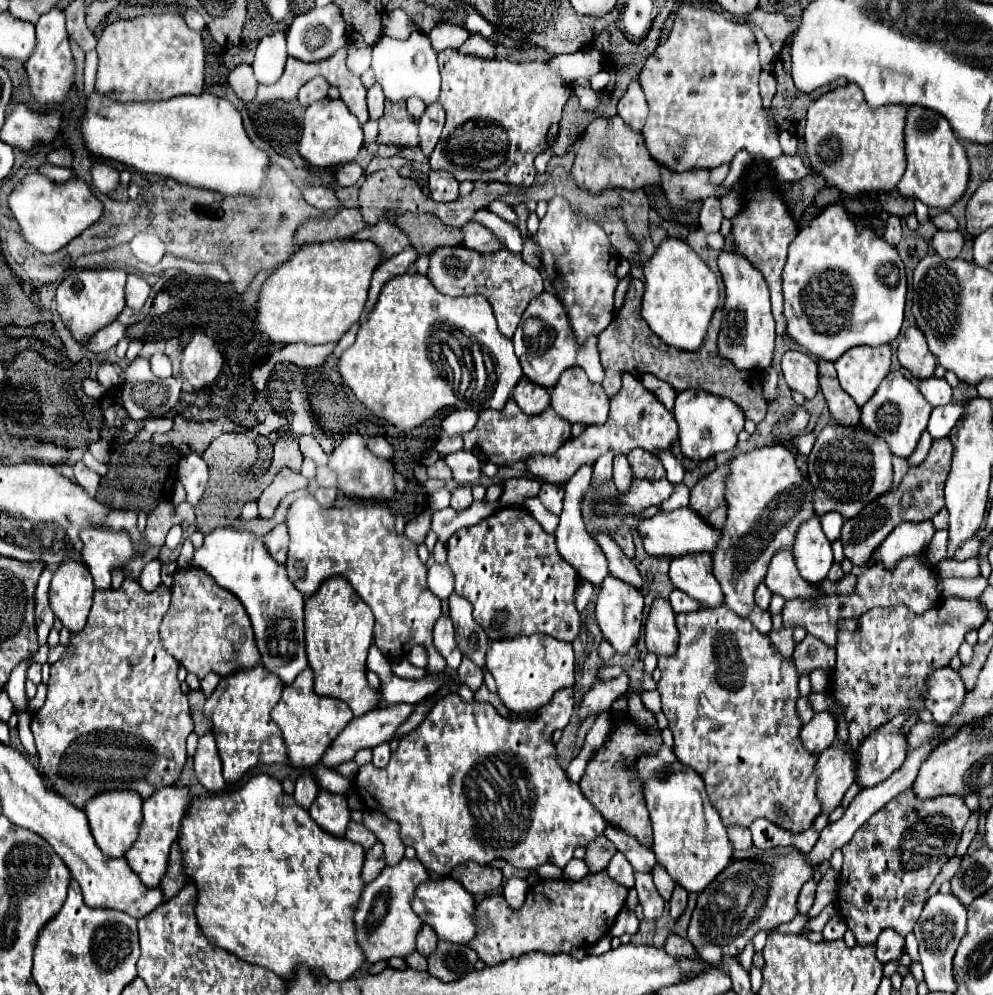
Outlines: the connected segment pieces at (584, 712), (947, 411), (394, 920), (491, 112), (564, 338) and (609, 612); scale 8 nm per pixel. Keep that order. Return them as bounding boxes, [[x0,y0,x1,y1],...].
[[579,674,631,718],[929,400,971,440],[355,858,429,964],[429,50,571,188],[513,292,603,388],[597,576,645,654]]

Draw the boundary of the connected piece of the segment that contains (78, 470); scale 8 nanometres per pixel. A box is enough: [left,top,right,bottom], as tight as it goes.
[73,460,99,496]

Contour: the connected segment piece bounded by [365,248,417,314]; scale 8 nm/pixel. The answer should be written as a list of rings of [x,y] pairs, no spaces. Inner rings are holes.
[[[405,248],[403,252],[383,260],[377,270],[373,272],[373,280],[371,280],[371,288],[369,288],[369,298],[367,298],[367,304],[365,304],[365,312],[369,314],[373,308],[375,308],[375,302],[381,294],[381,288],[395,276],[399,274],[405,274],[417,260],[417,252],[413,248]]]

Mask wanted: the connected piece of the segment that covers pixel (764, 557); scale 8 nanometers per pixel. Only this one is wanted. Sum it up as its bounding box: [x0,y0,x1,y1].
[713,446,817,634]

